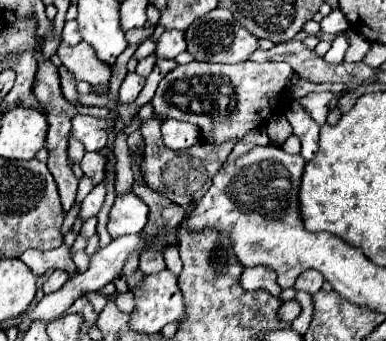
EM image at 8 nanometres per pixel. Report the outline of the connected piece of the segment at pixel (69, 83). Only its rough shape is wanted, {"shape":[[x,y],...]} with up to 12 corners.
{"shape":[[58,68],[62,94],[70,104],[80,106],[74,74]]}

